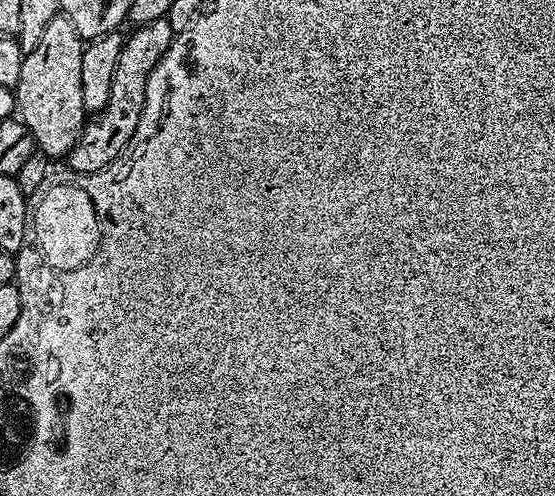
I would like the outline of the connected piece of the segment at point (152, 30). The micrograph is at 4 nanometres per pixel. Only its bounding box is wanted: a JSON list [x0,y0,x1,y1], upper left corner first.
[68,17,176,175]

